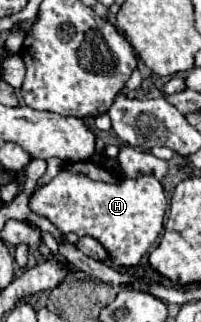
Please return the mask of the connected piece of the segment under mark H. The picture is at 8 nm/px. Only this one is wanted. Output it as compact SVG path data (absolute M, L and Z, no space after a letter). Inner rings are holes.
M62 169L48 185L30 199L30 209L50 219L64 235L74 231L78 237L94 237L104 245L108 257L118 267L134 267L158 239L168 201L162 183L152 173L122 177L120 183L94 181L86 173Z

